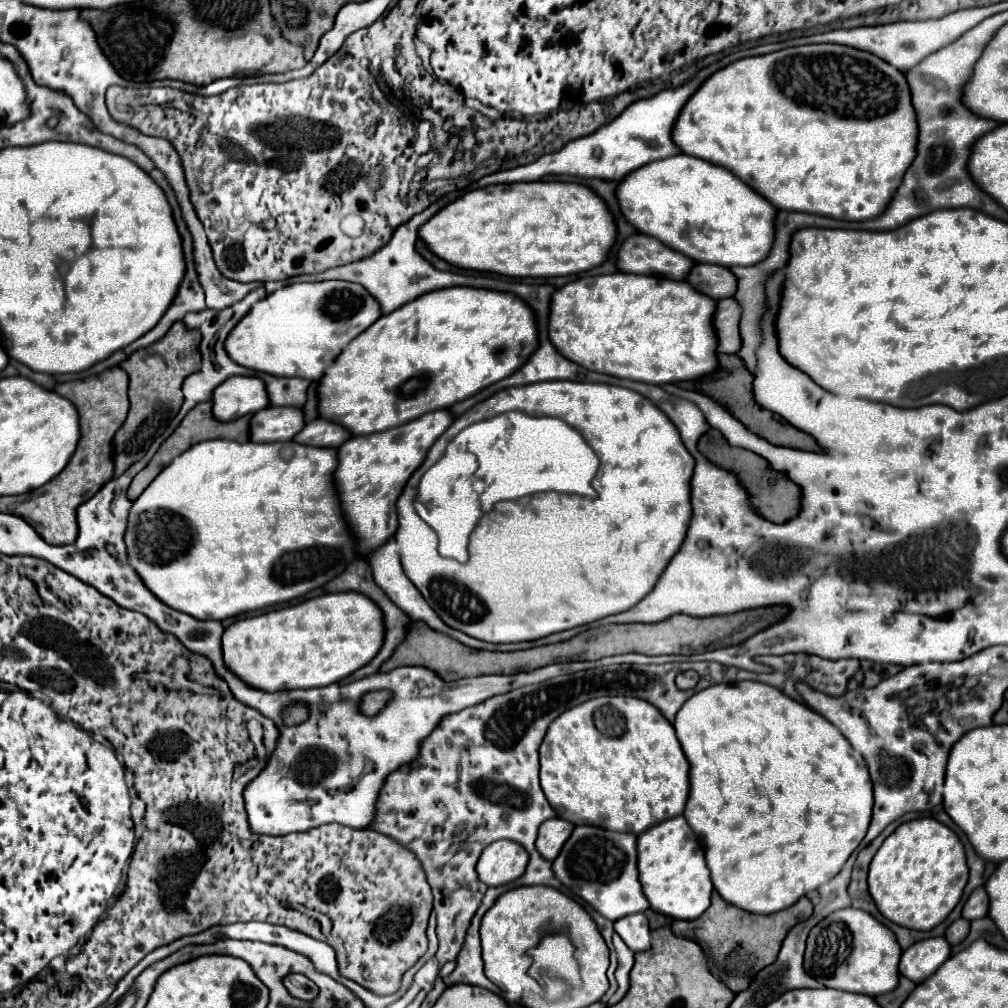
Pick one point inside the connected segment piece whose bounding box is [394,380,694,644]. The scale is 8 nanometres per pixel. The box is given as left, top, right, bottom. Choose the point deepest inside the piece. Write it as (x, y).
(534, 569)

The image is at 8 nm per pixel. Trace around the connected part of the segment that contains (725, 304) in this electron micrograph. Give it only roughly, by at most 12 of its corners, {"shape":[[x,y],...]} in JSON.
{"shape":[[734,298],[716,300],[714,330],[718,352],[740,348],[740,306]]}

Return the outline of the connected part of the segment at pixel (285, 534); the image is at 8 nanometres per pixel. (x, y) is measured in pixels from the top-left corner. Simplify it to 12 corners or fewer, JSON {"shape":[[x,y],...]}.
{"shape":[[208,440],[132,502],[130,566],[232,618],[356,558],[336,450]]}

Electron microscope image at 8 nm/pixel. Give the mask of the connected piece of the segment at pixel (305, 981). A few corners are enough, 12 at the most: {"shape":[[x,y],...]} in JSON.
{"shape":[[288,974],[284,986],[294,998],[312,1002],[318,986],[302,974]]}

